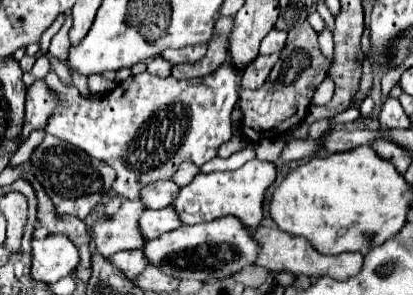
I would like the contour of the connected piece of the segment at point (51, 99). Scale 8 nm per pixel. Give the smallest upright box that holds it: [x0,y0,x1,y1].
[21,79,59,141]

